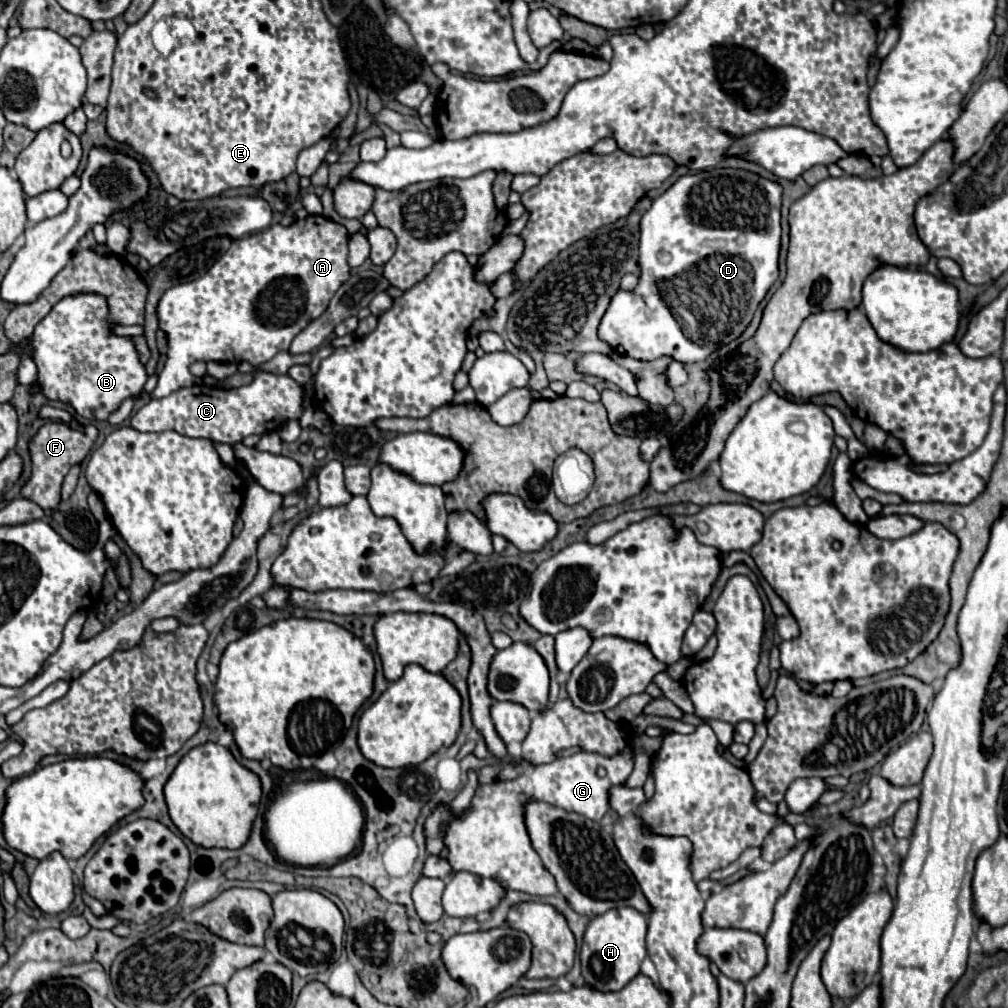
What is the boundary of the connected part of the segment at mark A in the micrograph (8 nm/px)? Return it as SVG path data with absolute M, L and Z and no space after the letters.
M308 216L304 220L296 220L294 224L290 226L282 226L282 224L276 224L276 226L270 226L268 230L264 232L258 232L258 234L252 234L252 236L244 236L244 238L238 238L230 244L230 248L224 252L224 256L198 280L194 282L186 282L186 284L178 284L170 290L164 292L164 296L160 298L158 302L158 308L156 308L156 316L158 316L158 326L160 330L166 332L166 340L168 340L168 360L162 368L162 372L158 374L158 384L156 388L150 392L150 398L162 398L162 396L168 396L170 392L176 392L178 388L190 387L198 384L202 384L199 378L192 375L190 370L190 364L196 362L196 360L202 360L202 362L230 362L230 364L240 364L240 362L250 362L252 366L258 366L258 364L264 364L268 360L272 360L278 352L282 350L288 350L290 348L290 342L294 340L294 336L298 332L302 332L312 320L316 320L318 316L322 316L328 308L328 302L332 300L334 292L350 278L350 266L346 262L346 256L348 256L348 230L342 226L342 224L336 224L324 216Z

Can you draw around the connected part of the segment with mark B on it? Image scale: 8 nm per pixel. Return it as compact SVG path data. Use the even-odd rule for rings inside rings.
M68 296L38 324L32 336L38 382L48 400L70 404L76 414L90 420L106 420L122 400L140 396L148 376L130 338L114 336L108 322L104 296Z

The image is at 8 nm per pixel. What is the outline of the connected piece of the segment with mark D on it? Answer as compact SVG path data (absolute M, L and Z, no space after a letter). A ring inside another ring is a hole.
M714 168L698 174L686 174L678 178L662 196L652 202L652 208L640 220L640 244L638 244L638 266L640 278L638 286L632 292L616 292L610 300L606 314L598 326L598 338L610 344L610 348L622 356L630 356L636 360L656 360L660 356L670 356L682 364L696 364L704 362L714 350L730 344L736 340L752 322L758 304L764 300L770 286L778 280L778 256L780 256L780 198L782 188L776 182L770 182L758 174L736 170L736 168Z

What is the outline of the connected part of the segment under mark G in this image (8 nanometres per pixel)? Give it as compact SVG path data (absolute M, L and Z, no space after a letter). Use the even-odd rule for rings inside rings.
M628 746L614 756L574 752L570 756L556 758L554 762L538 764L514 780L494 780L490 784L480 784L468 810L458 816L452 816L448 804L434 806L424 822L424 836L436 836L442 824L446 824L444 848L448 850L448 862L454 872L466 870L482 878L494 878L510 890L520 890L532 896L550 896L558 892L556 880L544 868L540 856L532 848L524 822L526 804L548 802L552 806L564 808L566 812L576 812L594 822L600 822L608 810L610 786L624 784L632 768L634 752ZM598 766L606 770L606 776L598 776Z

